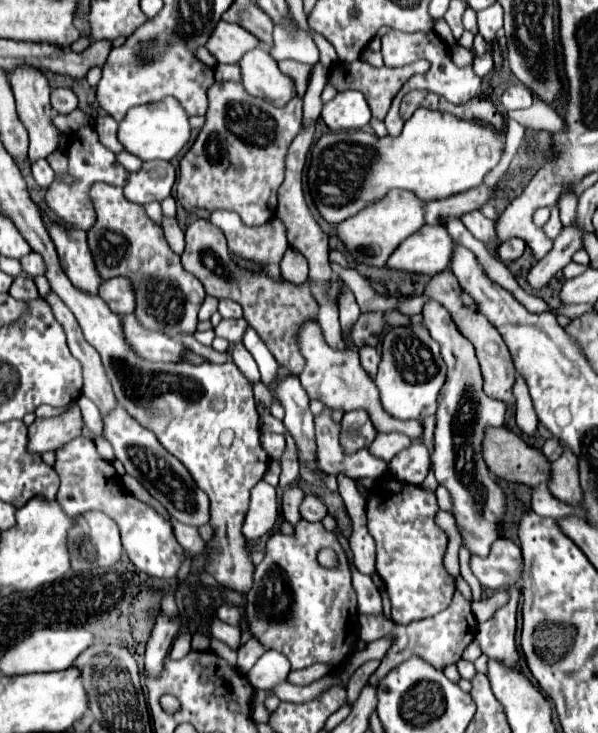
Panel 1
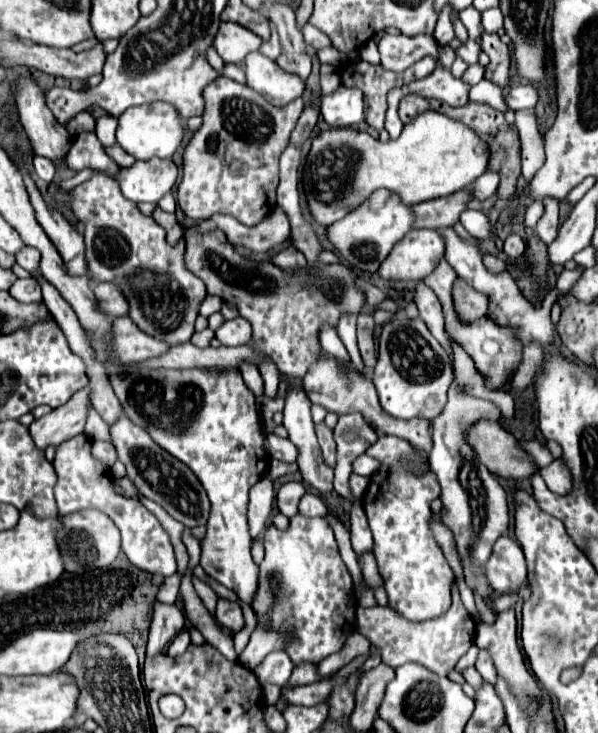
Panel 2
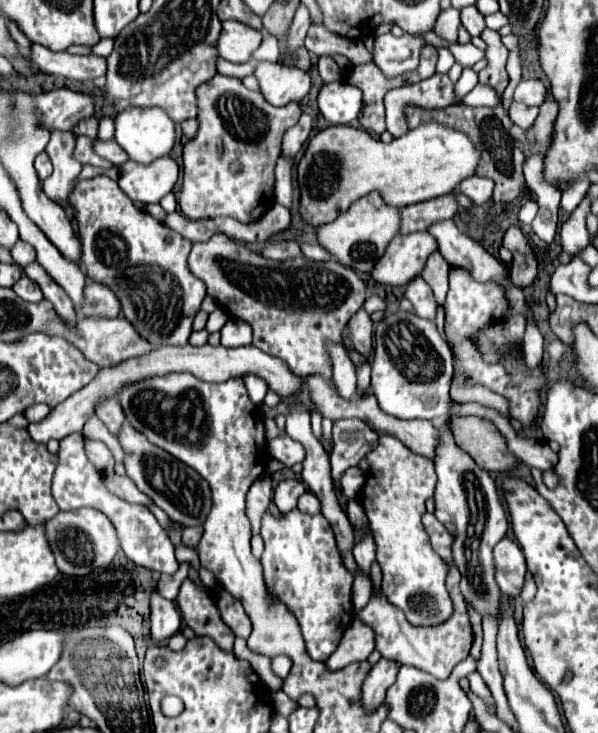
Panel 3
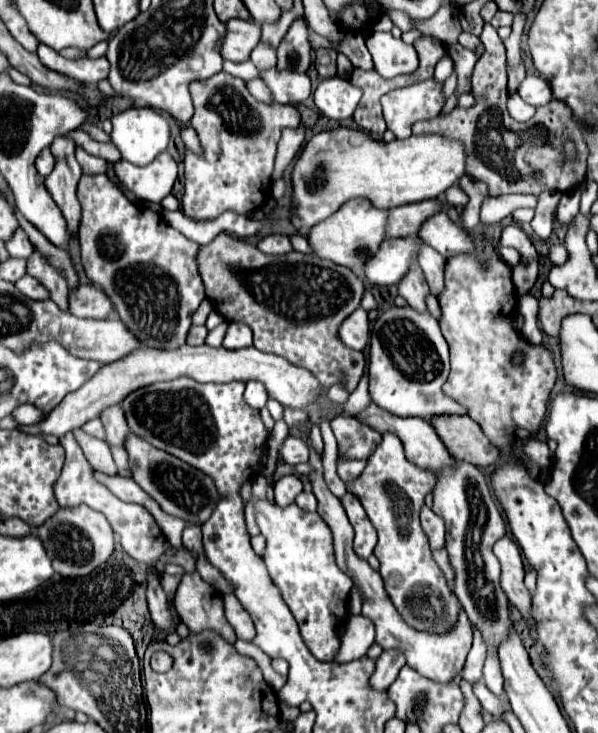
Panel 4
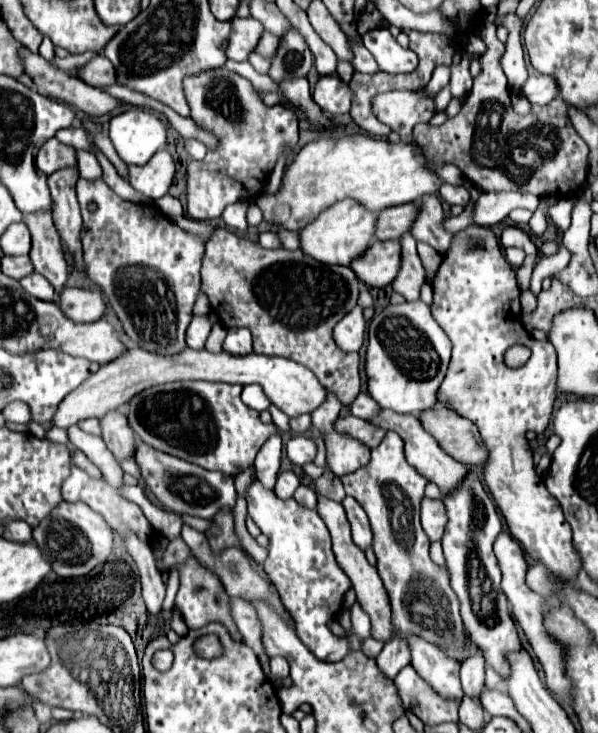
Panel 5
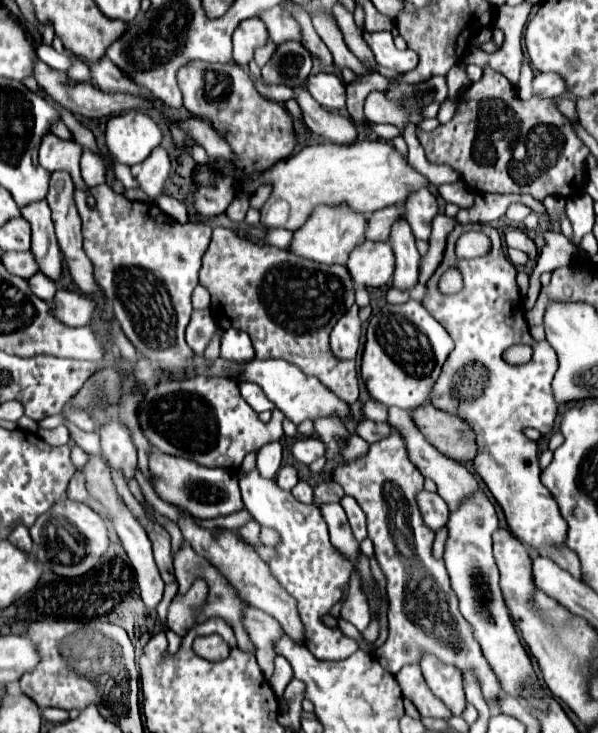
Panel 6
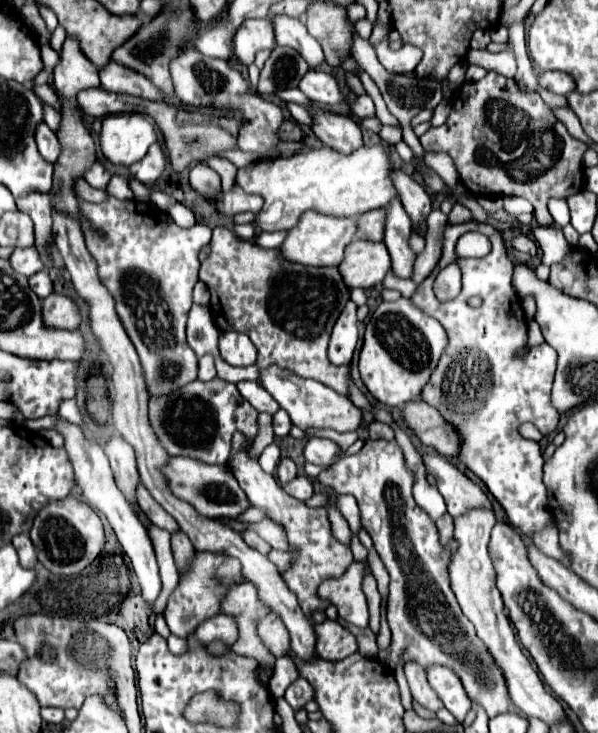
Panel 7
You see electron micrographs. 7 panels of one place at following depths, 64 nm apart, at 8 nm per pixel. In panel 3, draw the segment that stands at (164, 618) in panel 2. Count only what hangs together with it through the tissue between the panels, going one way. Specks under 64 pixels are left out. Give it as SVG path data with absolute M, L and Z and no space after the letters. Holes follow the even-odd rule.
M156 590L150 598L150 612L152 612L152 644L160 644L172 634L176 634L182 626L180 612L176 610L174 602L162 598Z

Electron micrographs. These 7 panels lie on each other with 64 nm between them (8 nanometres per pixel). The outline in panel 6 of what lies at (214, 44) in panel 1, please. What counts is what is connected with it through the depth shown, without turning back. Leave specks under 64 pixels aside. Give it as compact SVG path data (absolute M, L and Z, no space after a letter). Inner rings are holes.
M248 18L236 28L232 40L234 40L234 62L240 66L248 66L248 62L254 56L254 50L268 42L268 32L260 18Z

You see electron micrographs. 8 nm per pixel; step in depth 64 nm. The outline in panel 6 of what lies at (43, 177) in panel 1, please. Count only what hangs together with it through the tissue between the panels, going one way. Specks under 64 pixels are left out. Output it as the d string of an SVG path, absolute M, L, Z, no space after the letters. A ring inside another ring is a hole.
M46 132L46 136L42 136L40 166L50 170L50 172L66 170L72 176L76 188L90 196L90 188L88 188L88 184L80 176L80 166L78 166L80 156L82 156L82 146L80 144L62 140L62 138L54 136L52 132Z

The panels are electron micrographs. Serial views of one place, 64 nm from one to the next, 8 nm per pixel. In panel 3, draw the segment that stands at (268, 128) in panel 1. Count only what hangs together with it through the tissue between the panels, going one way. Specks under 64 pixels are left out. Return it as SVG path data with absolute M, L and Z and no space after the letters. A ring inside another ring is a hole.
M216 74L214 80L198 86L198 134L184 146L184 182L180 190L180 208L186 218L218 218L232 216L240 222L258 220L274 204L274 166L280 158L280 142L286 128L300 118L300 106L290 102L286 106L272 106L262 94L248 90L240 78Z

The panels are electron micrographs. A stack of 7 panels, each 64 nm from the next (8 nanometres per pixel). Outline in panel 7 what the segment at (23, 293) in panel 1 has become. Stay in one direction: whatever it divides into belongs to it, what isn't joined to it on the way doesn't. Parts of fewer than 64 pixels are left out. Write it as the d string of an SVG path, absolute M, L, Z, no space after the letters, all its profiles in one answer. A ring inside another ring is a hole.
M46 270L42 272L36 272L34 276L30 276L30 288L42 298L50 296L52 294L52 280L50 280L50 274Z

